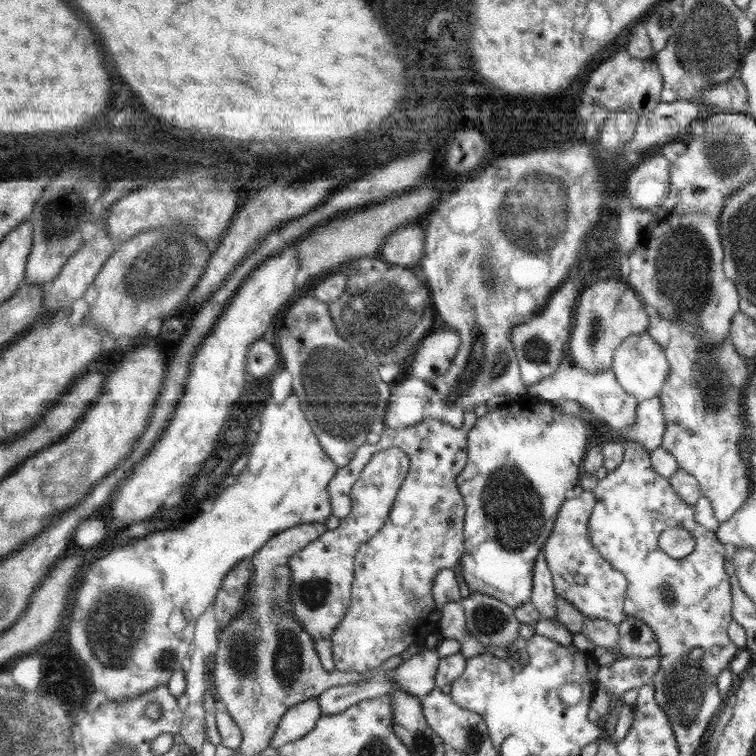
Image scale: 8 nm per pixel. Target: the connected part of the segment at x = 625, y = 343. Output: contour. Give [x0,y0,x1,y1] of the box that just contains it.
[611,333,669,400]

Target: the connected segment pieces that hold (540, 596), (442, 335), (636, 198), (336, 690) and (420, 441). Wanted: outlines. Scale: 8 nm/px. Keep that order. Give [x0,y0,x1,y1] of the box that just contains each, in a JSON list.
[[531,554,557,619],[410,330,460,381],[625,155,670,209],[318,680,392,715],[328,409,477,673]]

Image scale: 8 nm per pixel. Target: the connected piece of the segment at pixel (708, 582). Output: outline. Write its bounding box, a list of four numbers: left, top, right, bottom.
[588,440,738,755]

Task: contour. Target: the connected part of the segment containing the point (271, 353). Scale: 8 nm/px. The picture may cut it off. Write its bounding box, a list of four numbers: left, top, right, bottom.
[246,338,282,378]

